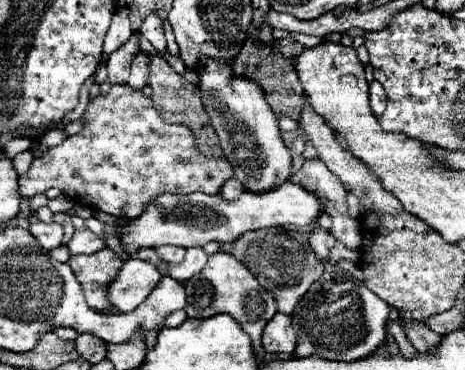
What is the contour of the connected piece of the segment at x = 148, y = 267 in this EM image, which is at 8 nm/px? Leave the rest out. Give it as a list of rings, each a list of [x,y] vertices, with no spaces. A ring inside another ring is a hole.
[[[126,260],[118,276],[108,286],[110,308],[116,312],[134,310],[148,298],[160,278],[162,274],[154,264],[144,260]]]

